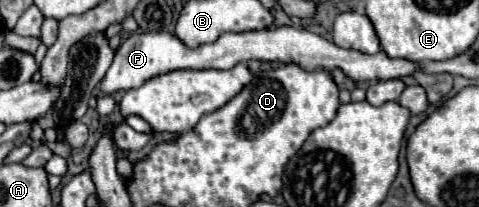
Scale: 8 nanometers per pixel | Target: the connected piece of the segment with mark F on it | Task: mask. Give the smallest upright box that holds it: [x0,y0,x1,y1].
[101,26,417,94]

